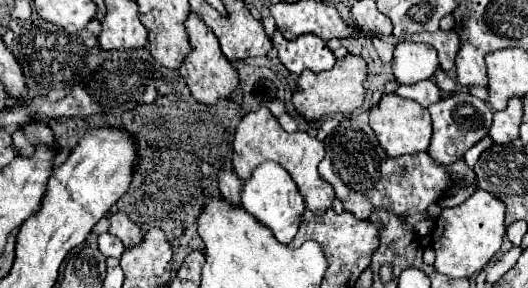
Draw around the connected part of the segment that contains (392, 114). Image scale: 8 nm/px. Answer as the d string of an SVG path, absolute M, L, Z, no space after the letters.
M395 93L383 95L381 101L369 111L369 125L377 135L379 145L385 149L389 157L399 157L405 153L419 153L427 151L429 137L431 137L431 117L429 111L415 101L403 99Z

